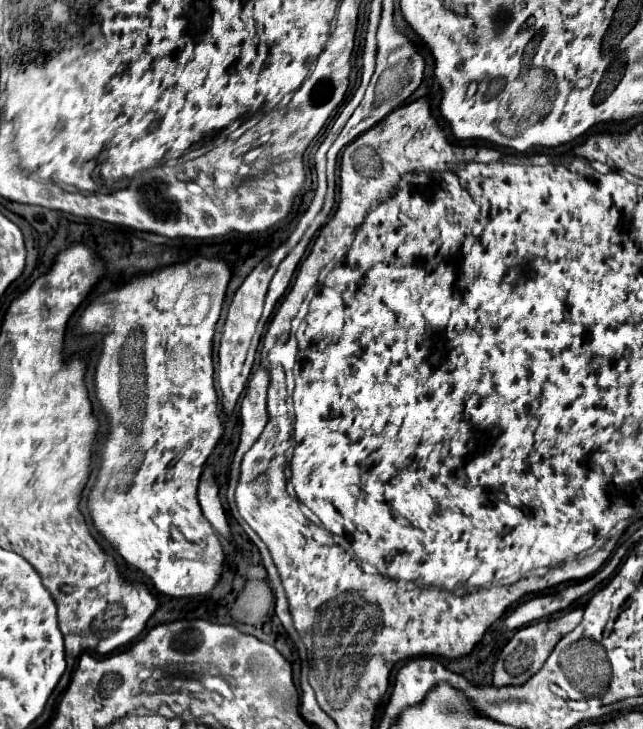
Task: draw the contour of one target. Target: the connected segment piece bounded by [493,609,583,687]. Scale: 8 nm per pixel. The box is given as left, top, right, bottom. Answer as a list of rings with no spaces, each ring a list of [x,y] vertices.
[[[573,609],[569,613],[565,613],[561,619],[555,621],[539,621],[535,625],[527,625],[521,631],[515,633],[515,637],[507,643],[507,647],[501,651],[499,661],[495,663],[495,671],[493,671],[493,685],[495,687],[507,687],[507,685],[523,685],[525,681],[529,681],[547,661],[547,657],[551,655],[551,651],[555,649],[555,645],[567,635],[571,633],[583,619],[583,609]]]

